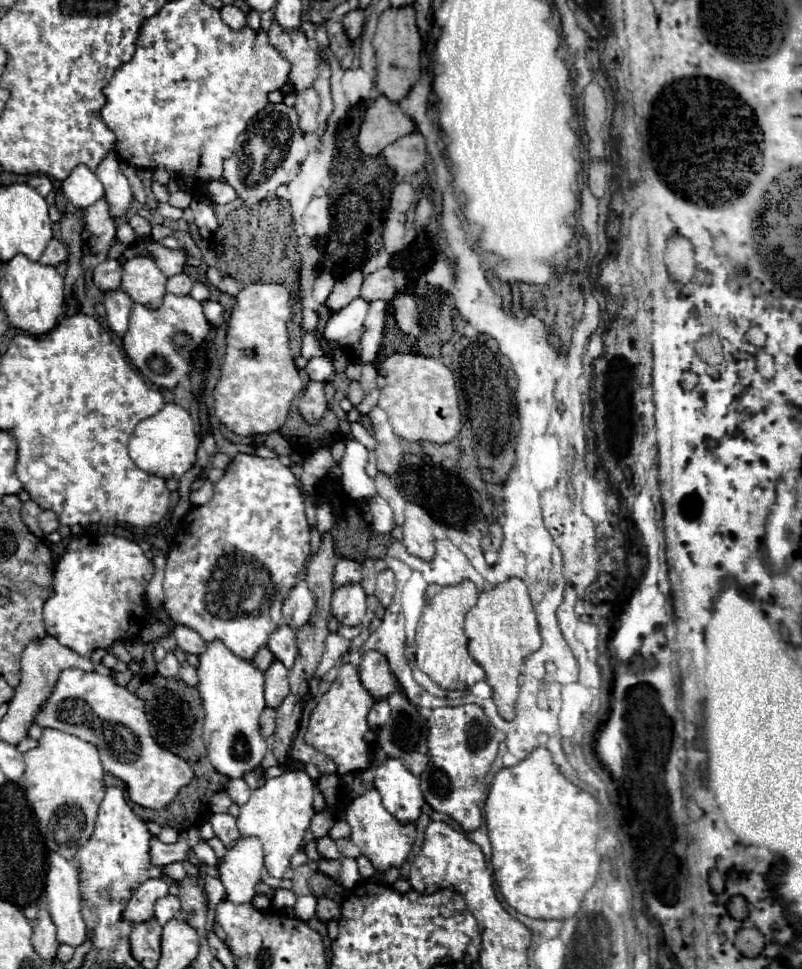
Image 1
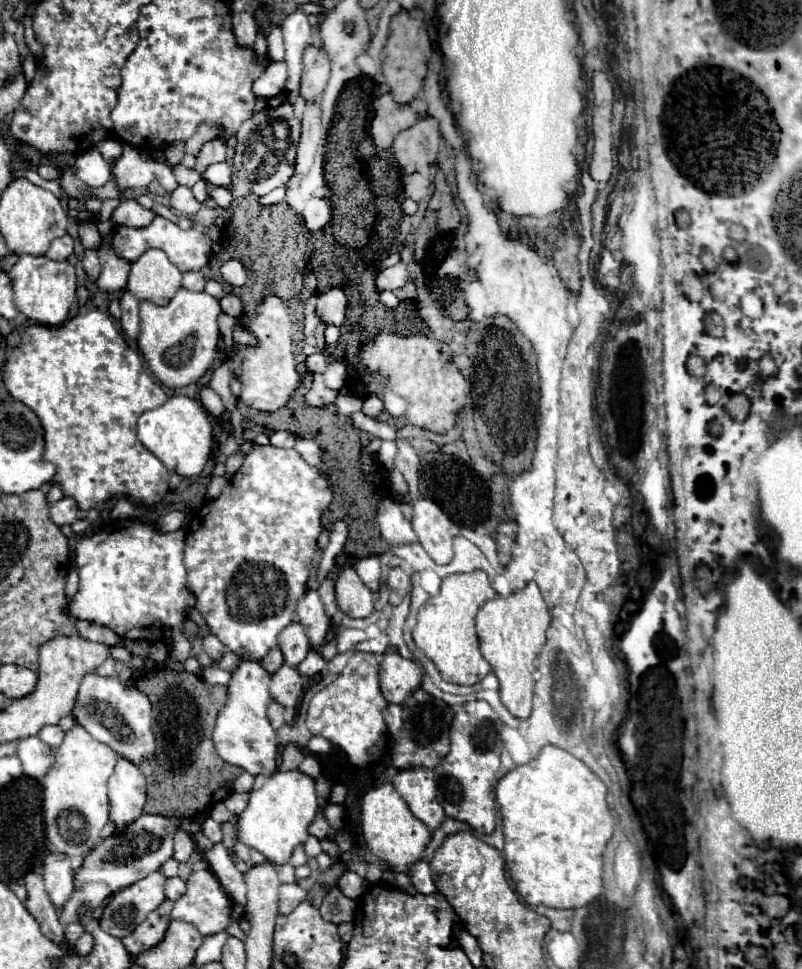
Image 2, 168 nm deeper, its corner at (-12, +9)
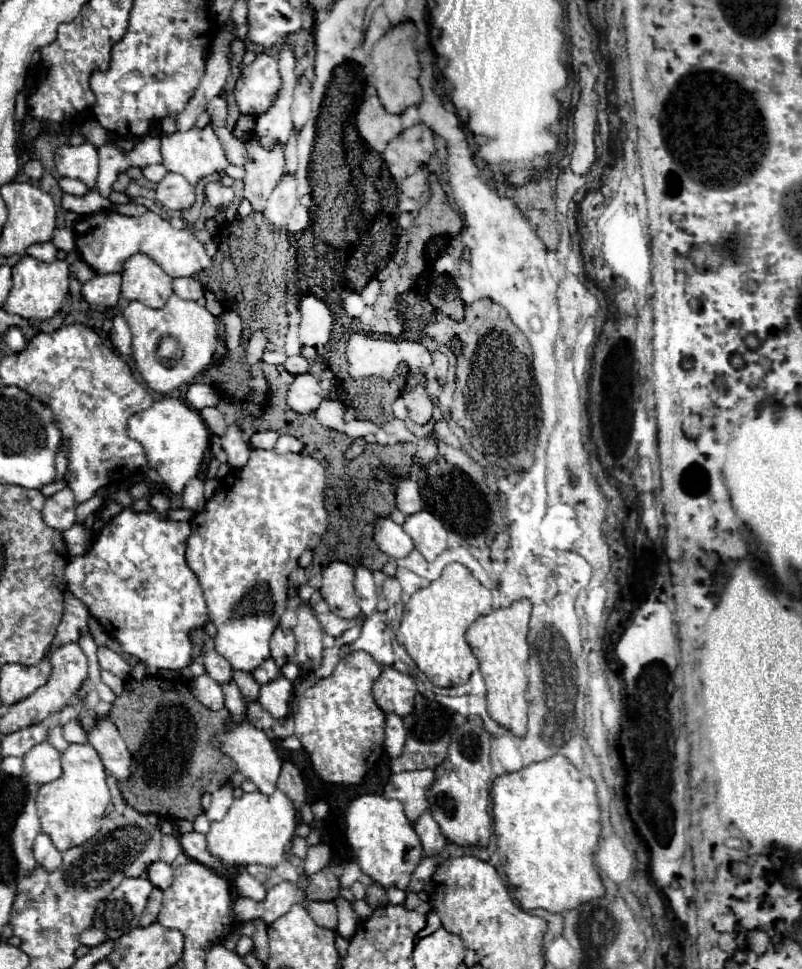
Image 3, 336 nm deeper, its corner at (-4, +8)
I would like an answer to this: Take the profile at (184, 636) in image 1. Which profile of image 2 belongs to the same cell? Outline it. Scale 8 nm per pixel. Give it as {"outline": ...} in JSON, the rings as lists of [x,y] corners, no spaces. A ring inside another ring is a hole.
{"outline":[[[206,633],[206,635],[202,635],[202,649],[204,649],[212,659],[220,659],[226,647],[224,647],[212,633]]]}

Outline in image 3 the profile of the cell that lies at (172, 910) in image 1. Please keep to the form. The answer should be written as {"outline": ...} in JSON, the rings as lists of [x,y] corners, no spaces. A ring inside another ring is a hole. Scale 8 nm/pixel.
{"outline":[[[156,860],[148,866],[148,880],[160,888],[160,890],[166,890],[170,886],[170,880],[172,880],[172,866],[162,862],[162,860]]]}

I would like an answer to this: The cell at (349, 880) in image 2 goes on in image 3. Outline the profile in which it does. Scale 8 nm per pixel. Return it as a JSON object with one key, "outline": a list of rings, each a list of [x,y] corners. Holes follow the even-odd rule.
{"outline":[[[342,896],[336,900],[336,906],[338,906],[338,928],[336,928],[336,934],[340,934],[344,940],[350,940],[354,936],[354,932],[356,932],[358,916],[352,910],[352,904],[346,898],[342,898]]]}

